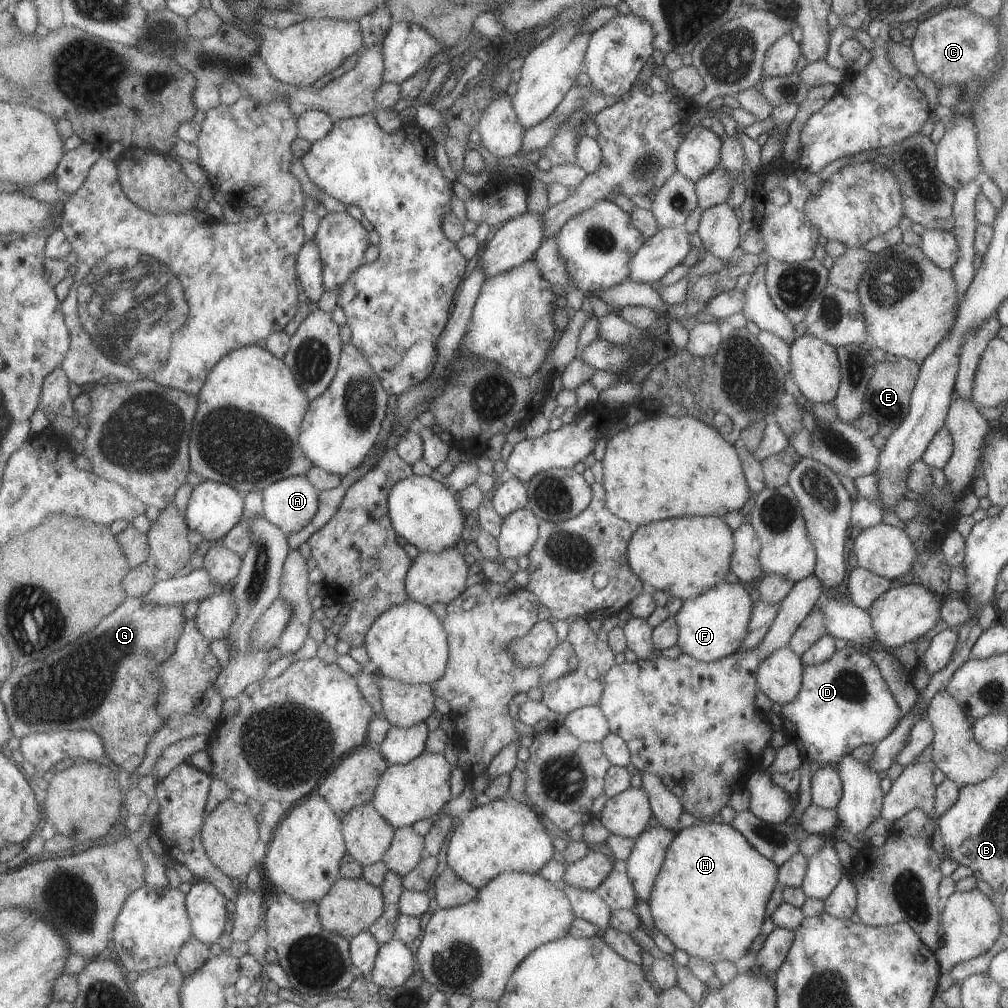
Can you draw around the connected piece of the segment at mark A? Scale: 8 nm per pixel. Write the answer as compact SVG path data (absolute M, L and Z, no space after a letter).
M306 475L275 482L264 494L266 517L287 535L304 530L320 510L321 491Z

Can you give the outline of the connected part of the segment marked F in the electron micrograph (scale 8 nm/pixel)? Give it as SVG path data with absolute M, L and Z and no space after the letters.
M726 580L718 582L715 587L692 600L683 601L680 612L674 615L678 626L678 646L684 654L706 663L740 651L748 634L754 601L751 587L745 586L741 581L729 583Z

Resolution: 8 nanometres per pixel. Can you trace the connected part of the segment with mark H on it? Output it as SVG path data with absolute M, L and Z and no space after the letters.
M703 820L703 822L696 824L696 826L691 825L684 828L680 830L678 834L675 834L672 844L668 847L664 864L662 864L662 870L660 870L660 874L656 876L656 882L654 882L654 888L652 888L652 898L650 898L649 906L655 927L662 932L664 936L667 936L677 949L687 952L691 957L708 960L708 962L714 964L722 960L735 963L750 952L749 948L752 942L754 942L756 936L762 932L762 924L764 924L766 916L766 904L768 904L777 883L777 872L777 864L774 864L772 860L768 860L768 858L762 856L762 854L744 838L744 835L740 834L732 825L725 823L715 824L711 820Z

